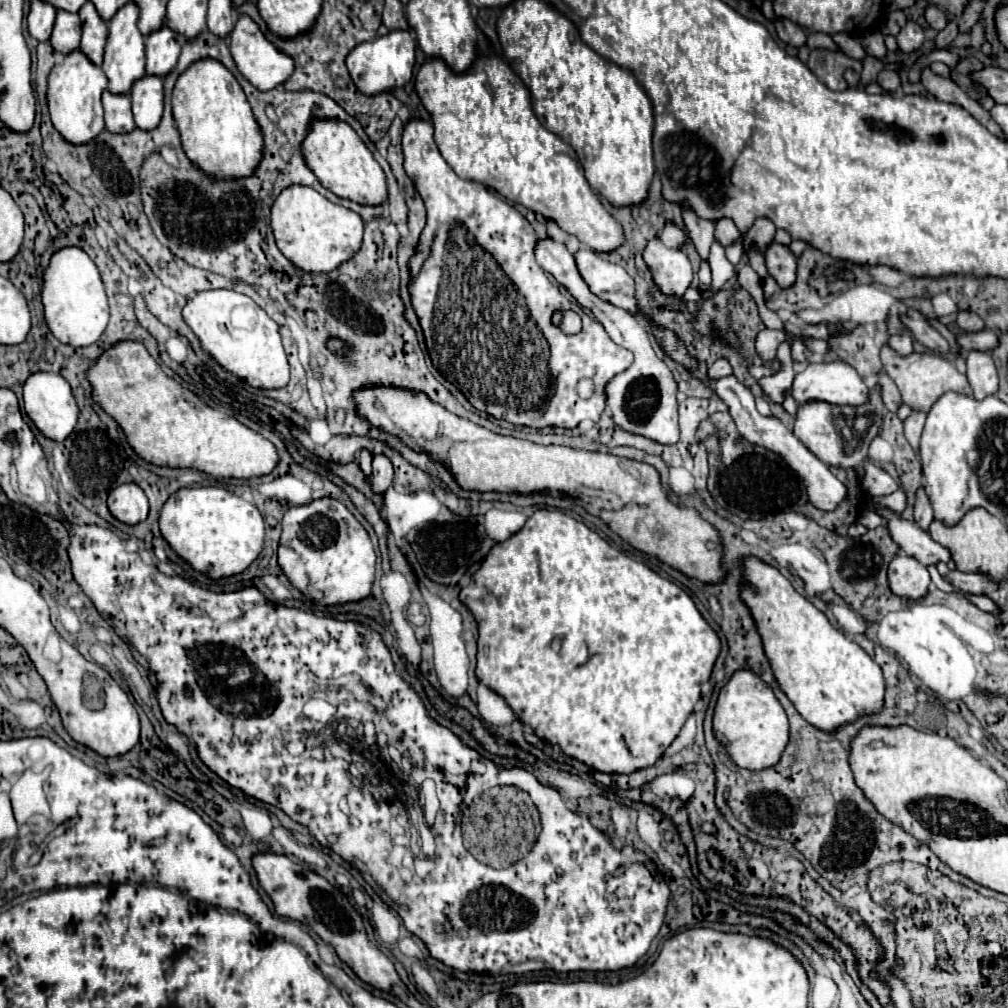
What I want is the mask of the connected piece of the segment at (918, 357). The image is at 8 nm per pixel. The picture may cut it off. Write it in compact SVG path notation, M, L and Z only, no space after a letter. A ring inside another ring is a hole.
M883 346L881 348L881 362L883 362L883 368L889 374L889 378L897 384L897 388L899 388L899 392L903 396L903 402L911 410L919 410L919 412L927 414L931 410L931 406L945 392L957 392L957 394L971 396L971 386L967 382L967 376L959 374L957 368L949 360L945 360L941 356L919 354L919 352L913 352L909 356L897 356L897 352L893 348Z

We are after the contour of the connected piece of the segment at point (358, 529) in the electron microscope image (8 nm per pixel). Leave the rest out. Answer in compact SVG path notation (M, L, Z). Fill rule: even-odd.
M333 498L289 508L281 520L279 566L289 582L309 600L323 606L359 602L371 594L375 580L375 550L365 528Z

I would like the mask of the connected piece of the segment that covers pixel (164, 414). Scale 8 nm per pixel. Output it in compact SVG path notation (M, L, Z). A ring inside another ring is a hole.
M115 342L89 366L85 376L93 386L93 400L115 418L129 446L149 464L195 468L215 478L253 478L269 474L279 462L269 440L235 418L209 408L193 392L163 374L141 342Z

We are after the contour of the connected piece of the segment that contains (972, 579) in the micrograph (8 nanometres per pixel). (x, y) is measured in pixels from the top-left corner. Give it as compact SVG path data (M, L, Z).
M949 570L947 582L955 590L961 590L967 594L981 594L991 584L989 578L985 578L985 574L961 574L959 570Z

